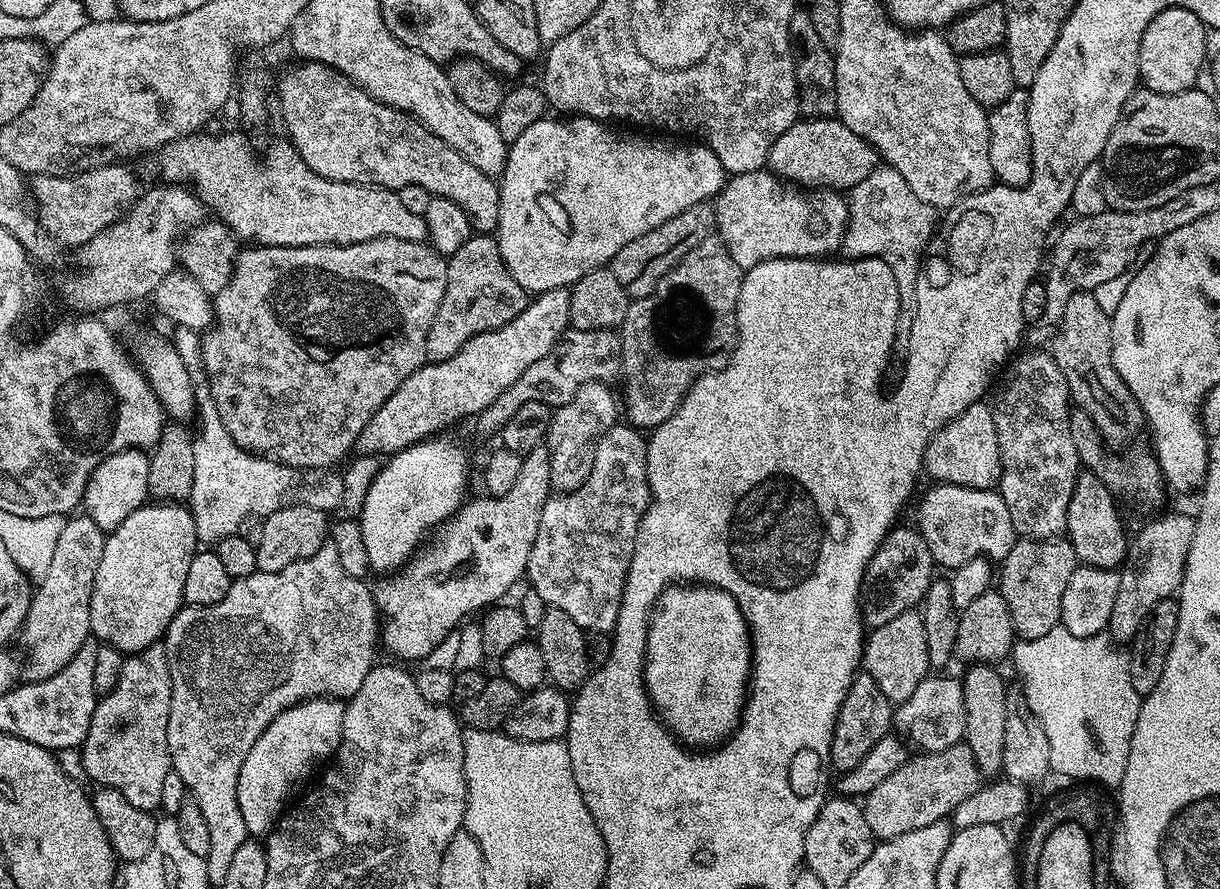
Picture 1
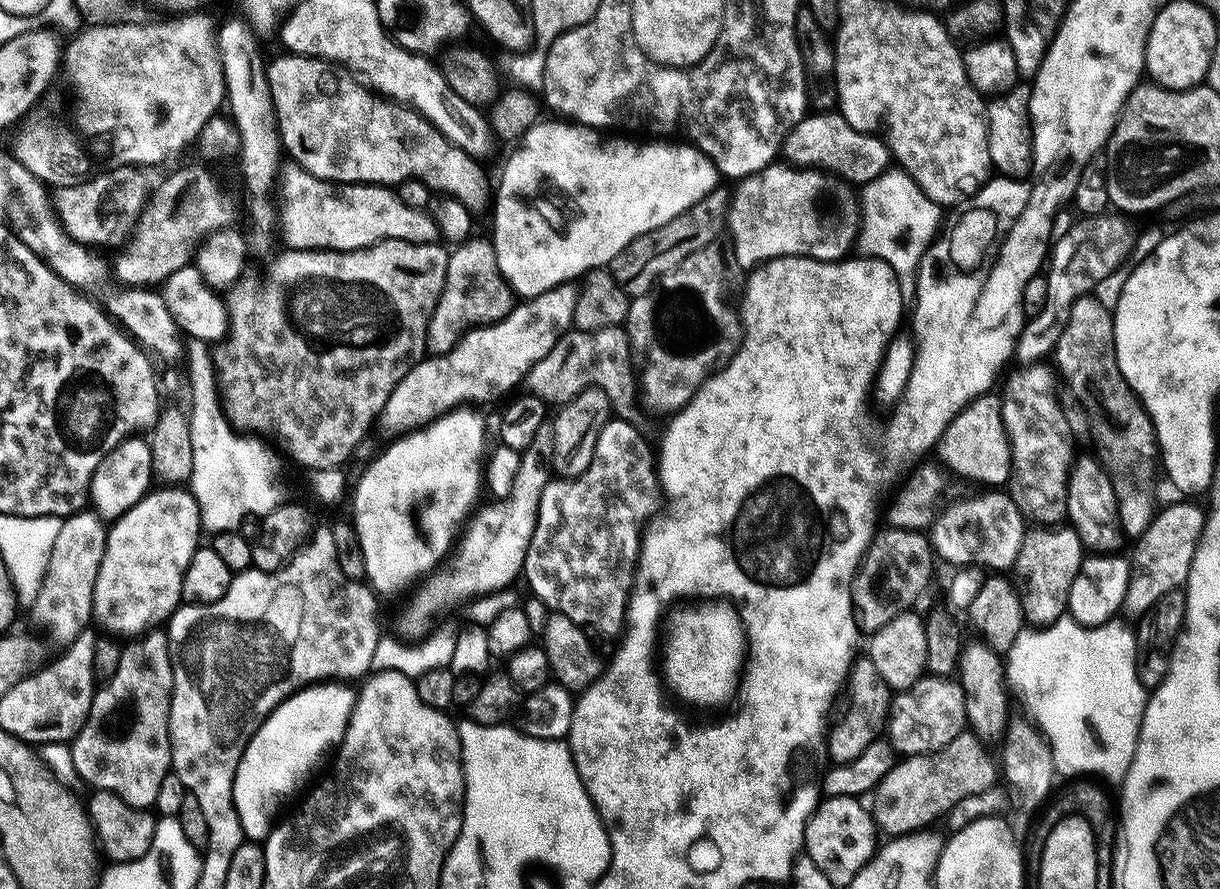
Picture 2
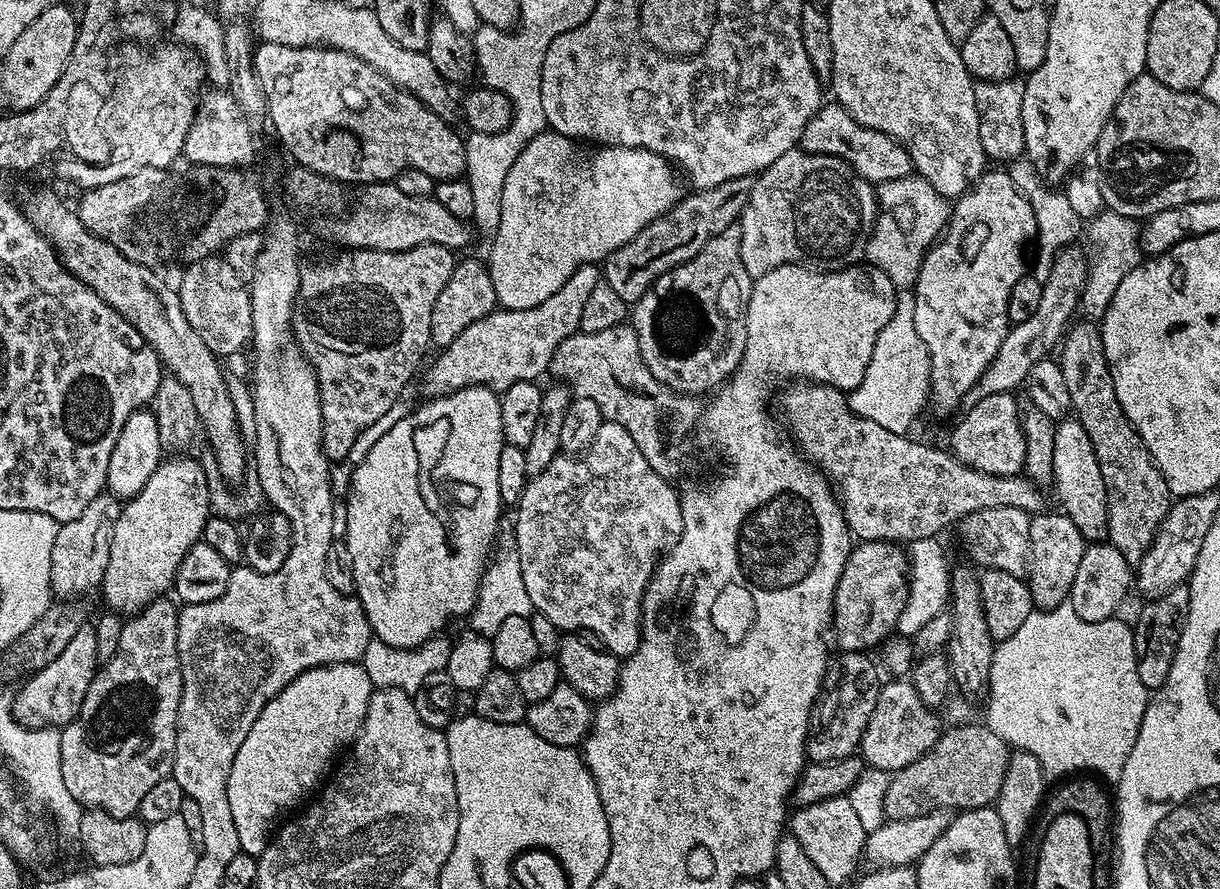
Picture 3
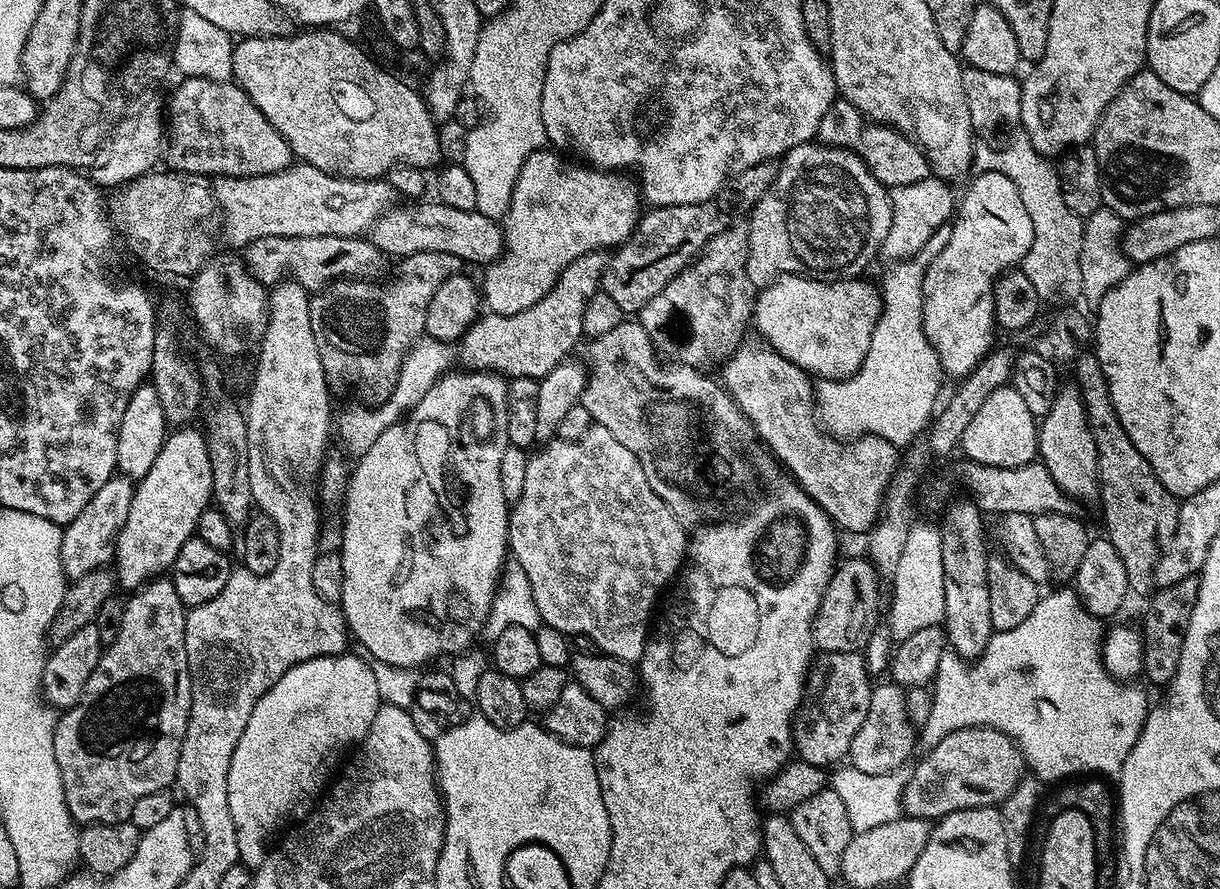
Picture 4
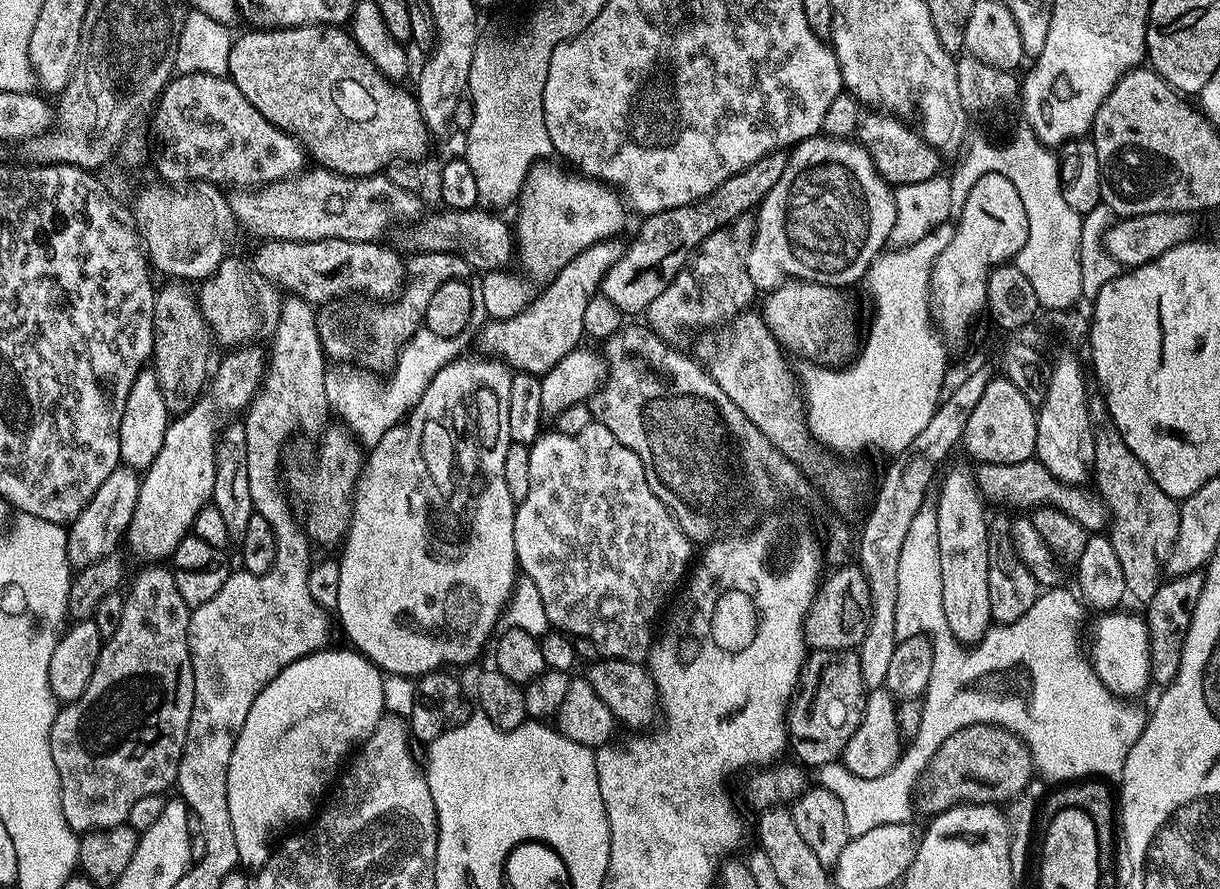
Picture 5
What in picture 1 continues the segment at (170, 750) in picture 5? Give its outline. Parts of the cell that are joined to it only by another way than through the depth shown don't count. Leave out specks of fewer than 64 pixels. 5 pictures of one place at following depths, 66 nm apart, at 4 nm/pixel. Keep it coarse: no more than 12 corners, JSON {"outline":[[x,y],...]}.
{"outline":[[163,643],[97,699],[85,774],[151,813],[172,768]]}

